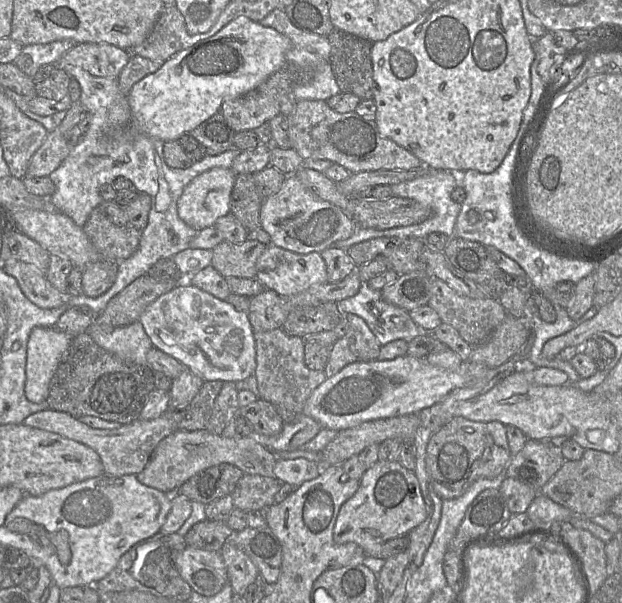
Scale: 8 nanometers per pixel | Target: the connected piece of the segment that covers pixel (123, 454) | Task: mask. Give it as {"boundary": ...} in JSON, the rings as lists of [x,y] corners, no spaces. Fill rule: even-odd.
{"boundary":[[[170,408],[158,418],[152,420],[137,419],[116,429],[94,429],[67,413],[53,410],[31,414],[25,418],[22,424],[59,434],[90,447],[99,455],[105,474],[120,477],[140,473],[149,462],[158,444],[165,437],[177,431],[176,411]]]}

